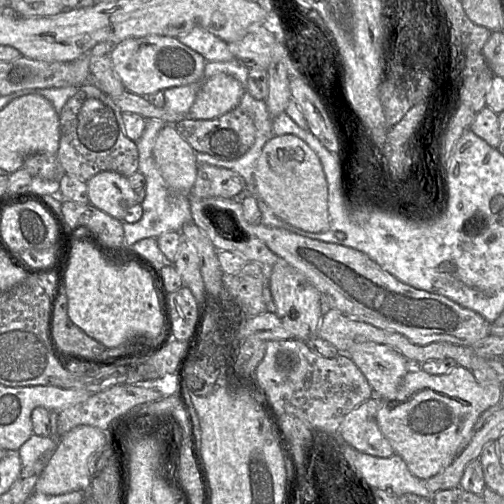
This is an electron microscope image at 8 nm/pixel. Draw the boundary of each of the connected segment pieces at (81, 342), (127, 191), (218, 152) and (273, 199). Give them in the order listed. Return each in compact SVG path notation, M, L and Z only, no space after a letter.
M60 291L53 316L53 336L57 345L71 356L105 360L124 353L109 349L77 327L67 315L67 297Z
M102 171L86 182L92 206L113 218L123 220L127 210L136 204L136 195L126 176Z
M239 107L214 119L193 119L185 117L174 124L180 135L196 151L226 160L242 156L254 143L255 126L251 116Z
M274 135L257 160L256 195L286 223L307 232L326 231L329 226L328 183L316 153L295 135Z

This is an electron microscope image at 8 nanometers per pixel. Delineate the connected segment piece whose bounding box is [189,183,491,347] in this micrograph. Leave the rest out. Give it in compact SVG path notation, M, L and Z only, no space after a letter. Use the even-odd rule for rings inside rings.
M245 183L245 189L232 199L189 198L192 222L207 235L218 251L234 251L247 261L267 268L290 265L305 275L331 309L339 310L352 320L400 333L416 345L449 342L471 347L490 334L491 323L480 314L445 296L399 281L361 251L310 239L282 228L248 222L241 205L247 196L253 195Z

